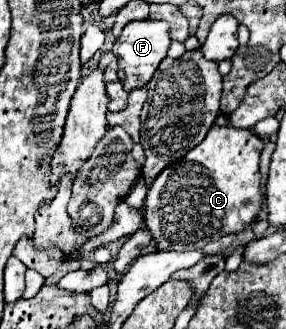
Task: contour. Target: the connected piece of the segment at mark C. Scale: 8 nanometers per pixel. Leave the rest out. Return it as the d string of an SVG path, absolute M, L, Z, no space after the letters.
M217 126L209 128L205 140L191 148L183 160L159 172L157 180L147 190L145 196L145 226L149 228L157 250L171 250L171 252L187 252L199 250L205 244L231 234L241 232L251 226L263 204L263 180L259 172L259 156L263 150L263 140L247 128L233 128L233 126Z

